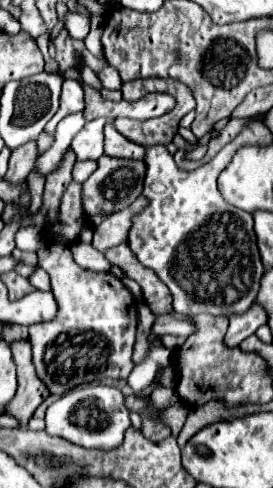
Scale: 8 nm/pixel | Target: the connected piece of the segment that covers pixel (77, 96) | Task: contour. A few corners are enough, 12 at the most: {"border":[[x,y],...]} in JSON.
{"border":[[64,80],[60,108],[44,132],[54,134],[64,116],[84,108],[84,92],[76,80]]}

